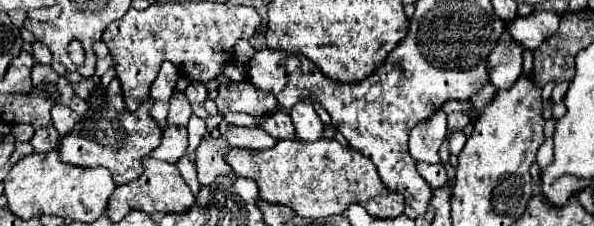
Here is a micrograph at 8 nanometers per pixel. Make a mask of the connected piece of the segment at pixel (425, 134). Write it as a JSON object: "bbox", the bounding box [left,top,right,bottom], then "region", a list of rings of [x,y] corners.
{"bbox":[410,111,446,163],"region":[[[438,111],[434,117],[418,123],[410,131],[410,155],[416,161],[426,161],[426,163],[440,163],[438,149],[446,139],[446,113]]]}

